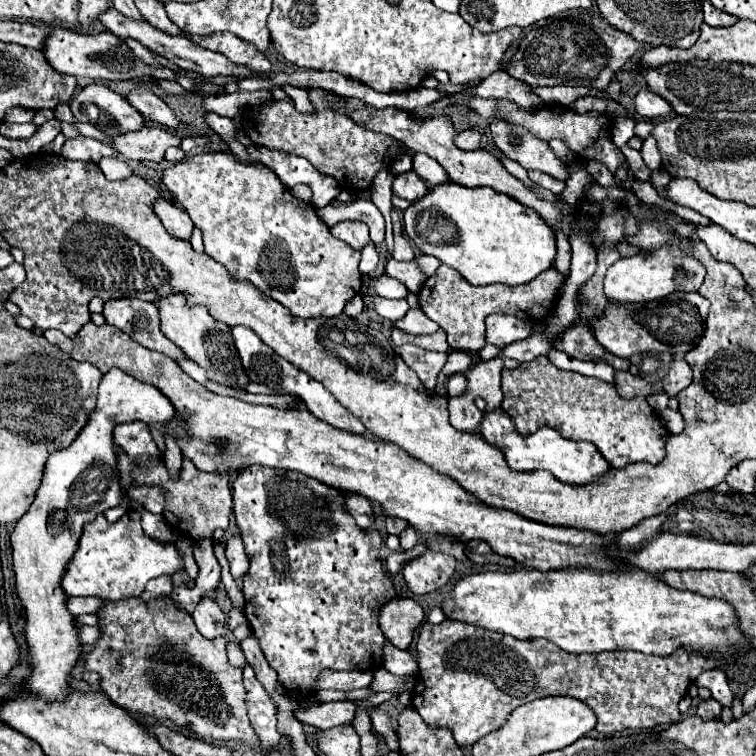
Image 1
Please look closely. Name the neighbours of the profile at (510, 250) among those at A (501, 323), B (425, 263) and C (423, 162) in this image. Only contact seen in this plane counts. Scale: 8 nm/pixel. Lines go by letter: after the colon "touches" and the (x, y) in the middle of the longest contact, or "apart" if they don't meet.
A: apart
B: touches (431, 255)
C: touches (439, 184)

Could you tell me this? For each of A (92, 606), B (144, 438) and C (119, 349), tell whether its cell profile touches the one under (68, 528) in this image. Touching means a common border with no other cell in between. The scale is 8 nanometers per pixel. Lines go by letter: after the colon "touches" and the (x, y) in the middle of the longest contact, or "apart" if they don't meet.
A: touches (68, 609)
B: touches (113, 428)
C: touches (148, 384)

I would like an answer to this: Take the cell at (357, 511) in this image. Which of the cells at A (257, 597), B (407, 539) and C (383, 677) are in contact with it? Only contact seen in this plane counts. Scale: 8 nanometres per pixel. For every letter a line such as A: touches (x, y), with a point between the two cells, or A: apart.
A: touches (352, 516)
B: apart
C: apart

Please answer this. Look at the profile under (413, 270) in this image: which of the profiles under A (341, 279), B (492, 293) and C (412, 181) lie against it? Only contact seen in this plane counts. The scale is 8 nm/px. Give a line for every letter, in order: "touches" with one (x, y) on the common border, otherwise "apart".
A: apart
B: touches (422, 284)
C: apart

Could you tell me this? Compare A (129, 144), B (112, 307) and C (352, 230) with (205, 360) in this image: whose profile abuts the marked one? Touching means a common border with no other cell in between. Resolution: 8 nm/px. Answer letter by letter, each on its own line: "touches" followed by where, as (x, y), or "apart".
A: apart
B: touches (166, 336)
C: apart

